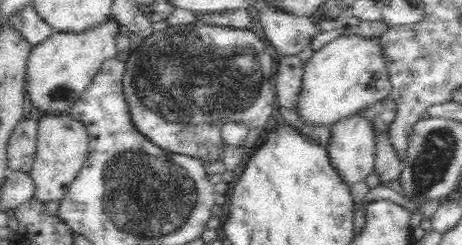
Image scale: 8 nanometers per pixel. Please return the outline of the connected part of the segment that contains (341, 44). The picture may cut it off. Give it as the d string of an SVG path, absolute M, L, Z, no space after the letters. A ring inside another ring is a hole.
M357 35L337 37L304 63L301 89L293 105L298 117L318 127L329 128L341 119L357 114L365 105L381 101L392 91L385 68L385 57L377 39L362 39Z

